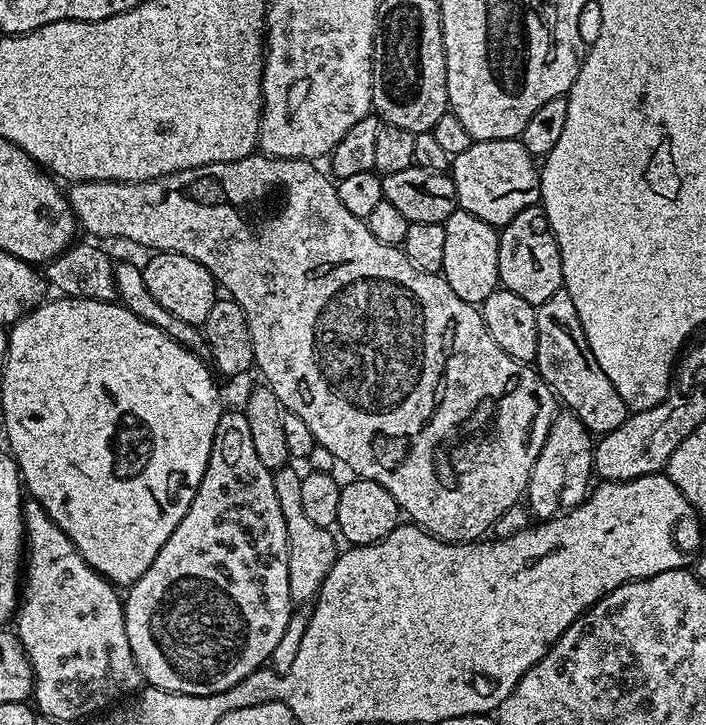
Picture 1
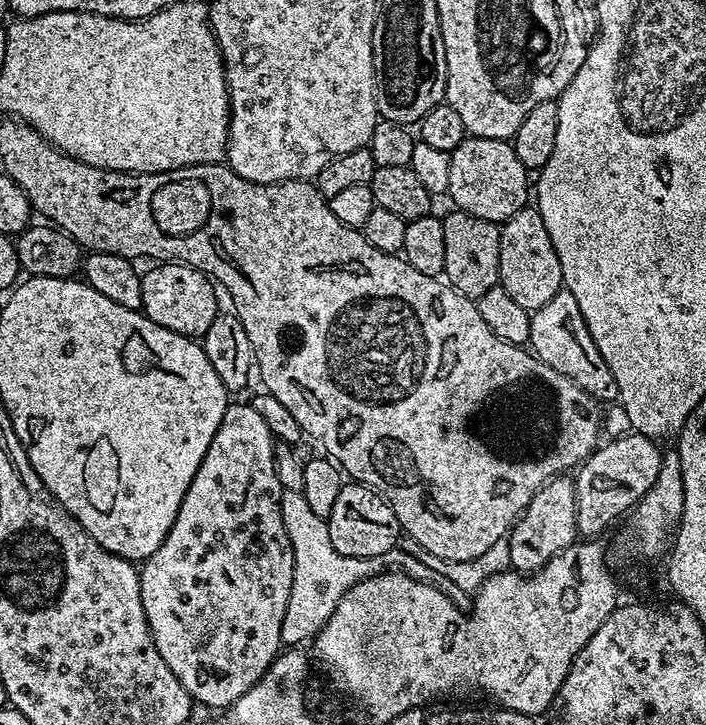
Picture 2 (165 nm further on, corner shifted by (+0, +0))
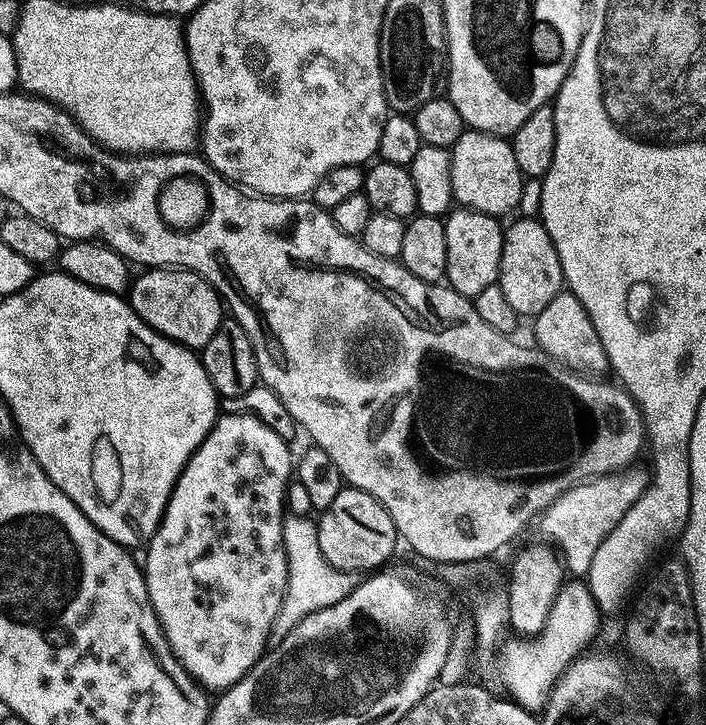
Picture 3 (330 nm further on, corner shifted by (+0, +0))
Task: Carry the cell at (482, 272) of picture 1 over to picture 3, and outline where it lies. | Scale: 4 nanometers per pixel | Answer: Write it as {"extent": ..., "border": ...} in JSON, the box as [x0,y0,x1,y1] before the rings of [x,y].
{"extent":[444,206,504,298],"border":[[[460,206],[447,213],[444,229],[446,230],[447,287],[463,296],[475,298],[478,294],[482,294],[482,290],[486,290],[486,286],[499,281],[504,228],[497,217]]]}

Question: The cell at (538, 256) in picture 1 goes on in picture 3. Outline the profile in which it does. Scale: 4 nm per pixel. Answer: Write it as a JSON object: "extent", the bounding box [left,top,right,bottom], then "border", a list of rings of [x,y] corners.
{"extent":[498,218,565,318],"border":[[[516,218],[512,225],[504,228],[502,262],[498,281],[502,294],[514,306],[517,317],[535,318],[565,287],[562,262],[558,250],[550,238],[543,222],[536,218]]]}

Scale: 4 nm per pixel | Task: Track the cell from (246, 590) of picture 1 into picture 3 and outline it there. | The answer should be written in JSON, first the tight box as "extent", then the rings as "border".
{"extent":[142,414,294,689],"border":[[[249,414],[249,416],[221,415],[212,425],[207,438],[188,459],[188,465],[182,470],[172,491],[172,497],[168,499],[168,505],[164,508],[164,516],[160,519],[160,525],[156,527],[155,534],[146,545],[148,557],[142,560],[142,571],[148,587],[148,597],[154,606],[160,625],[164,628],[164,637],[168,639],[172,652],[180,659],[180,665],[187,670],[193,680],[199,682],[205,689],[229,688],[230,685],[237,684],[254,667],[266,651],[272,623],[284,601],[284,591],[288,581],[288,563],[284,553],[284,518],[286,493],[294,476],[294,456],[292,458],[292,452],[288,448],[291,448],[289,441],[274,434],[274,430],[270,430],[270,426],[266,426],[255,414]]]}

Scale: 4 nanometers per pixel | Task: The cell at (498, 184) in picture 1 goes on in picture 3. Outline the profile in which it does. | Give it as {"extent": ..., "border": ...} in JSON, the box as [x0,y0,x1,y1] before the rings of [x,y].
{"extent":[450,130,526,218],"border":[[[465,130],[458,138],[458,142],[452,145],[450,155],[452,157],[452,194],[457,205],[497,218],[504,218],[507,212],[515,213],[519,209],[526,178],[518,170],[514,150],[505,137],[492,136],[489,132]]]}

